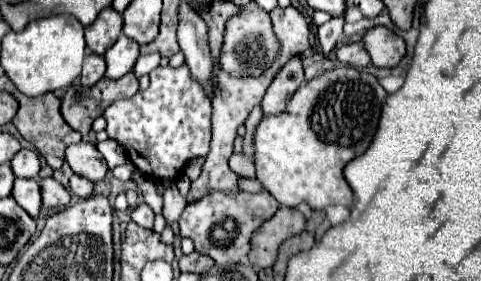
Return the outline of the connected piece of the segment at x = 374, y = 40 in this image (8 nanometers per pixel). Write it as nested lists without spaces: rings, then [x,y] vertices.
[[[372,27],[364,33],[362,43],[376,67],[396,67],[406,53],[404,39],[388,27]]]

